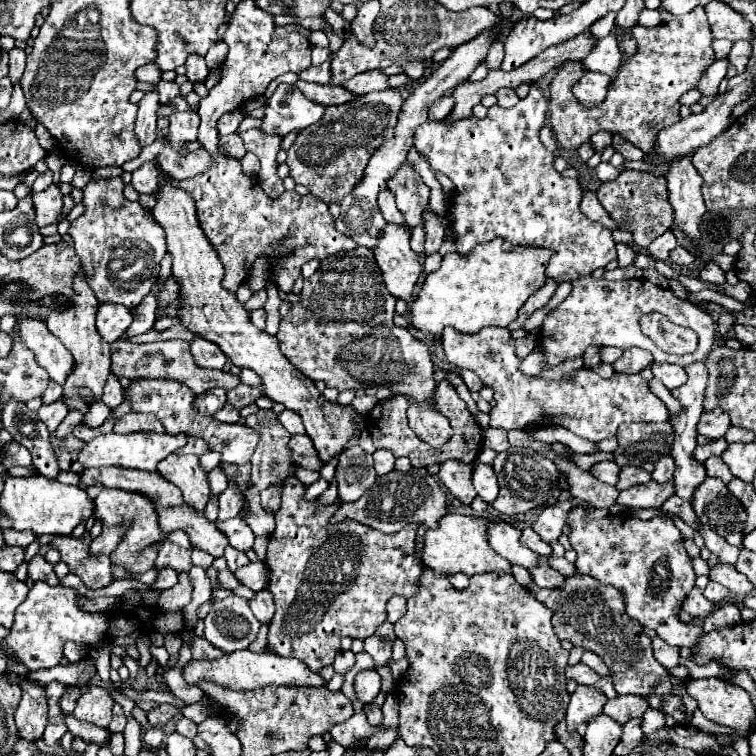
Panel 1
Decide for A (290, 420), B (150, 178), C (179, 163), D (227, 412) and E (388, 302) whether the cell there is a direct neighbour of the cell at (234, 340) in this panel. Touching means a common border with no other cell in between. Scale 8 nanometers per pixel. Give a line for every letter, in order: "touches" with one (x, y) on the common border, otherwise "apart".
A: touches (300, 416)
B: touches (158, 182)
C: touches (168, 175)
D: apart
E: touches (291, 362)

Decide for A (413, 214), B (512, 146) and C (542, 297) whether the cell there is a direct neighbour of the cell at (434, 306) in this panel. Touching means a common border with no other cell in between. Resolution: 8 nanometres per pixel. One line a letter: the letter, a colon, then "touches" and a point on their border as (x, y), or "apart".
A: apart
B: touches (511, 246)
C: touches (526, 301)

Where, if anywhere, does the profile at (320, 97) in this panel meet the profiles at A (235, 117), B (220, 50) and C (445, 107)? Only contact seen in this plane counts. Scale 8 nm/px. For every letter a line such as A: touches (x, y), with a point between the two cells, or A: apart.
A: apart
B: apart
C: apart

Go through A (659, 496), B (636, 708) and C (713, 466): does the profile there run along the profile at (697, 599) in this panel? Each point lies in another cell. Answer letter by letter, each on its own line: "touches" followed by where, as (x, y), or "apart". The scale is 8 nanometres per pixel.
A: apart
B: apart
C: apart

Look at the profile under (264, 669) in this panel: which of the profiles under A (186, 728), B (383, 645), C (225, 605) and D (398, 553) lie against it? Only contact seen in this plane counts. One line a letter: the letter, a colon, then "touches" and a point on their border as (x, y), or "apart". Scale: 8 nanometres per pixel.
A: apart
B: apart
C: touches (237, 651)
D: touches (296, 658)

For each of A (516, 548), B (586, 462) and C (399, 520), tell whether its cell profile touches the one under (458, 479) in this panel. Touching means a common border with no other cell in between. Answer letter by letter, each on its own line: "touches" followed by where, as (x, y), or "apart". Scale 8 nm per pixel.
A: apart
B: apart
C: touches (443, 484)

